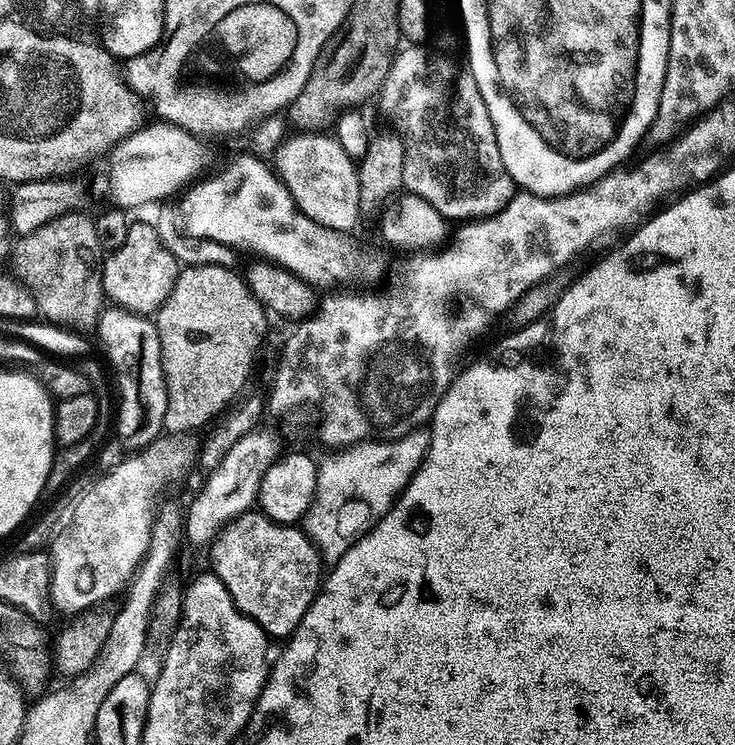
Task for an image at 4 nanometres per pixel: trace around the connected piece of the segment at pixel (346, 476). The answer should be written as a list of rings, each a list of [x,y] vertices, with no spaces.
[[[412,430],[399,438],[367,438],[341,447],[339,449],[341,452],[319,461],[316,470],[316,492],[312,496],[312,505],[303,518],[302,528],[308,533],[309,540],[315,544],[325,565],[337,564],[346,554],[346,550],[355,544],[375,521],[392,509],[396,497],[412,481],[412,475],[416,473],[416,469],[420,467],[428,452],[429,433],[420,431],[424,430]]]

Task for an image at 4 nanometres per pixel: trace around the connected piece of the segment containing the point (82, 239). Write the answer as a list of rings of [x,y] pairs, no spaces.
[[[75,210],[66,213],[64,216],[56,217],[48,224],[41,226],[33,232],[26,233],[19,237],[17,244],[16,241],[11,245],[10,248],[10,268],[11,275],[15,276],[21,284],[24,284],[32,291],[32,295],[35,296],[36,302],[41,313],[45,312],[47,319],[55,325],[69,329],[75,333],[88,334],[92,328],[95,329],[100,323],[100,315],[106,307],[106,295],[104,292],[104,273],[102,271],[102,249],[98,242],[98,230],[96,229],[95,219],[90,215],[83,216],[83,211]]]

